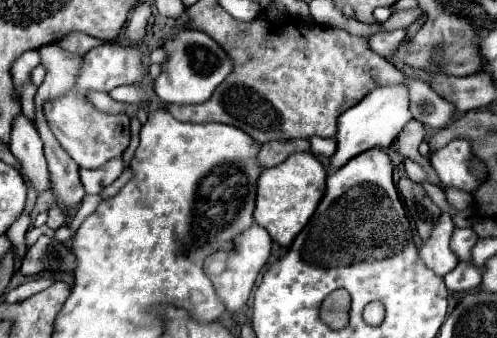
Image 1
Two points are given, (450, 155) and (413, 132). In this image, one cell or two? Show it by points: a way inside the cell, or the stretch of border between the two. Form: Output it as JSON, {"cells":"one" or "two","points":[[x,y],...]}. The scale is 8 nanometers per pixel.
{"cells":"two","points":[[428,156],[440,181],[444,184],[444,188]]}

